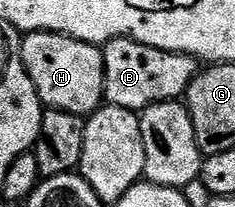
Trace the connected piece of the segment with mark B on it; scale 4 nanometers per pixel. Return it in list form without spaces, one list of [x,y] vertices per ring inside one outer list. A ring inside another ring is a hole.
[[[111,39],[103,47],[104,102],[140,113],[156,103],[180,100],[198,70],[198,60],[191,55],[155,49],[134,39]]]

